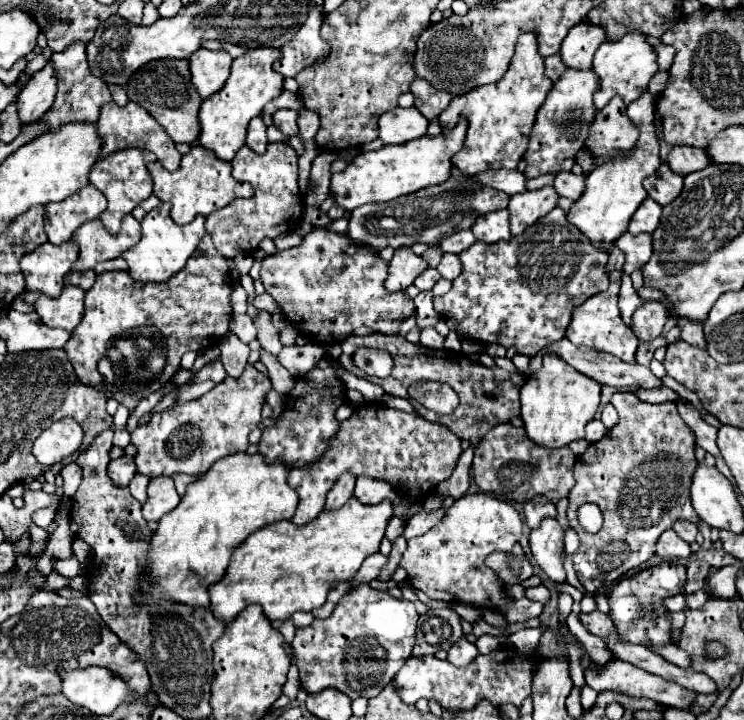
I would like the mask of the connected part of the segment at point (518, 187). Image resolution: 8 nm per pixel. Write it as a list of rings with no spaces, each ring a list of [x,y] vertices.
[[[495,169],[495,171],[485,171],[475,175],[479,183],[487,183],[507,195],[515,195],[515,193],[523,193],[525,183],[527,183],[527,175],[521,173],[519,169]]]

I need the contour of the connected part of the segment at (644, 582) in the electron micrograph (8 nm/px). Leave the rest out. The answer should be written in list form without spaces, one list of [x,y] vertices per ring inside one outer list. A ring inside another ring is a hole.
[[[659,563],[653,565],[633,577],[619,581],[609,593],[609,615],[619,631],[619,639],[629,641],[633,645],[647,645],[647,647],[661,647],[671,641],[671,621],[669,611],[663,607],[667,597],[683,593],[685,587],[685,565],[681,563]]]

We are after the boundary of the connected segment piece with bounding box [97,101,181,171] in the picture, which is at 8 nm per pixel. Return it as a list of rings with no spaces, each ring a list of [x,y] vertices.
[[[113,101],[107,103],[107,107],[103,107],[101,115],[99,115],[99,123],[97,123],[97,133],[103,141],[101,145],[101,153],[99,157],[107,157],[111,153],[117,153],[121,149],[147,149],[151,153],[157,155],[157,161],[167,169],[167,171],[177,171],[179,169],[179,161],[181,161],[181,153],[175,149],[175,143],[171,141],[171,137],[161,129],[161,125],[147,113],[143,111],[143,107],[135,105],[135,103],[127,103],[125,107],[115,105]]]

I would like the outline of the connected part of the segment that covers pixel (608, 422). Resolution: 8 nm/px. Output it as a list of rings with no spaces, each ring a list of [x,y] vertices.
[[[607,403],[607,405],[603,407],[603,411],[601,411],[601,421],[603,421],[603,425],[605,425],[607,429],[613,429],[613,427],[617,425],[619,417],[617,417],[617,411],[615,411],[615,407],[613,407],[611,403]]]

